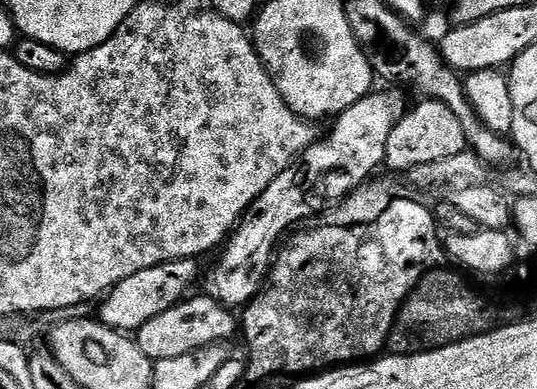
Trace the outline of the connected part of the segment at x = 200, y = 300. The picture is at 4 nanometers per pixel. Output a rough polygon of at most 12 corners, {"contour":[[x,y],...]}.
{"contour":[[209,295],[182,299],[135,332],[154,361],[229,341],[239,319]]}

